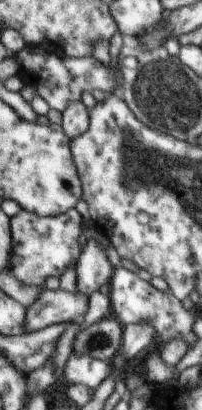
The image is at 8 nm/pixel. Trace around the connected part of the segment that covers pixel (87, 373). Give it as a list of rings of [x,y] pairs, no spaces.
[[[71,353],[64,365],[64,379],[70,384],[83,384],[97,389],[103,380],[110,375],[111,363],[95,359],[90,355]]]

